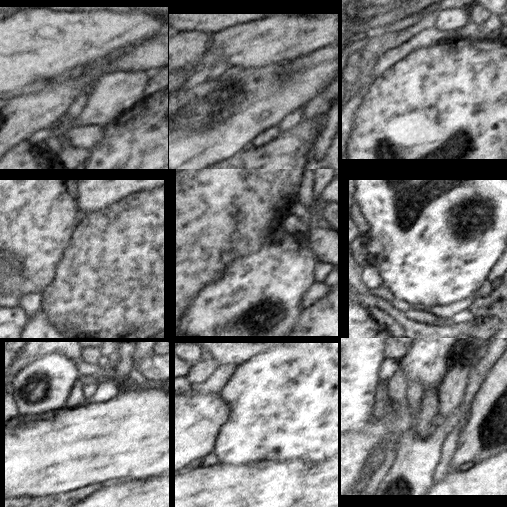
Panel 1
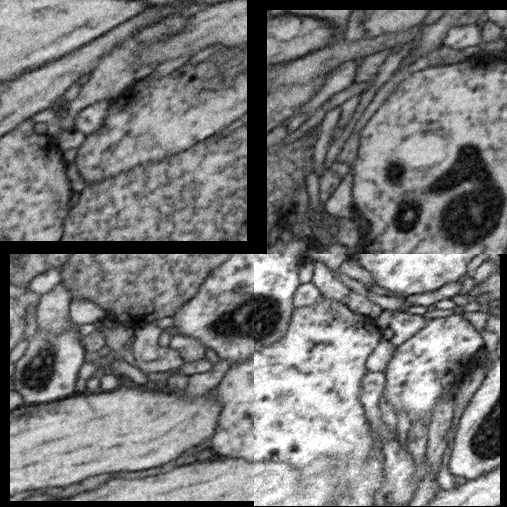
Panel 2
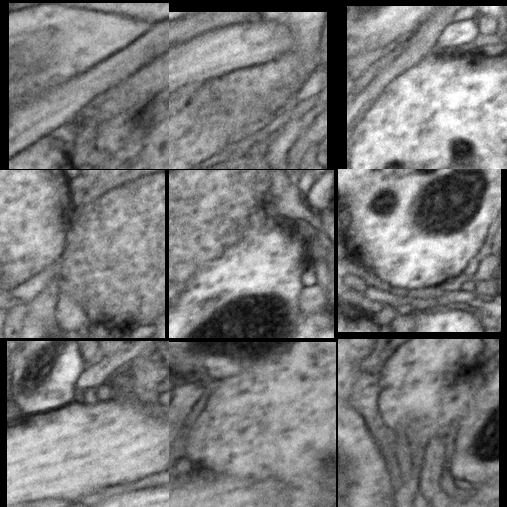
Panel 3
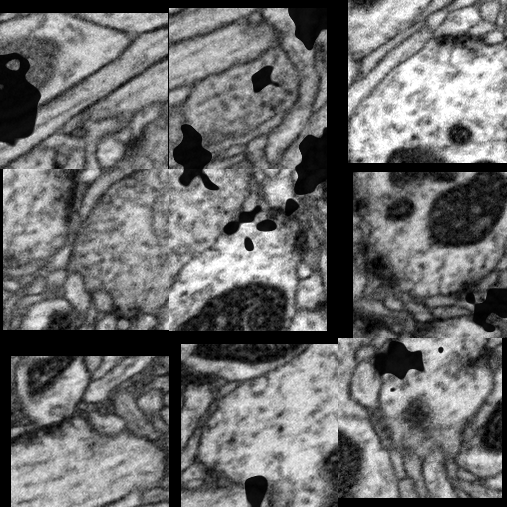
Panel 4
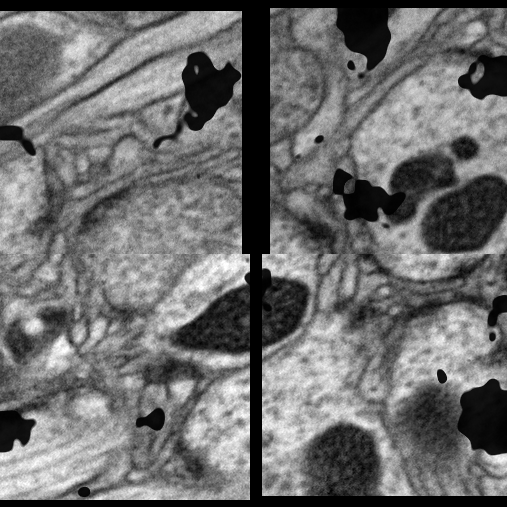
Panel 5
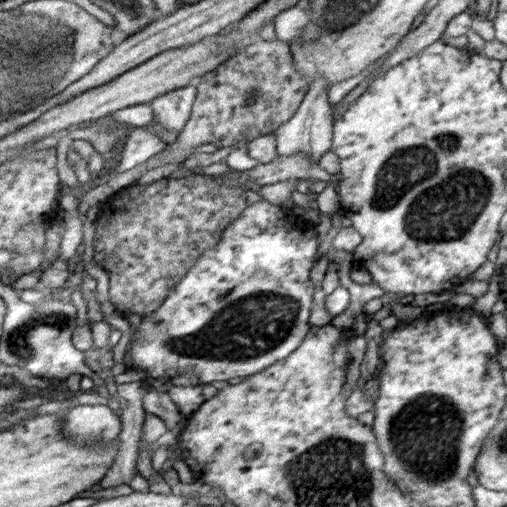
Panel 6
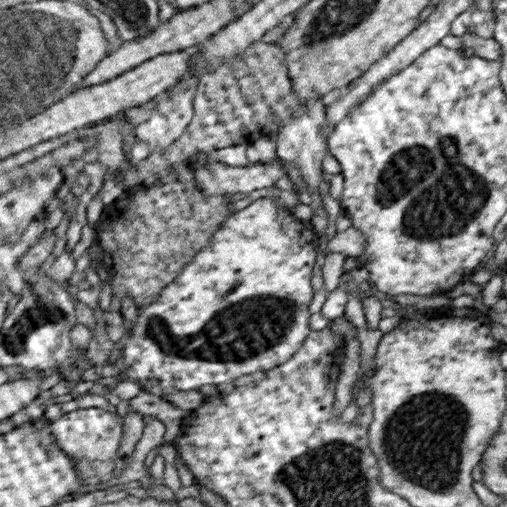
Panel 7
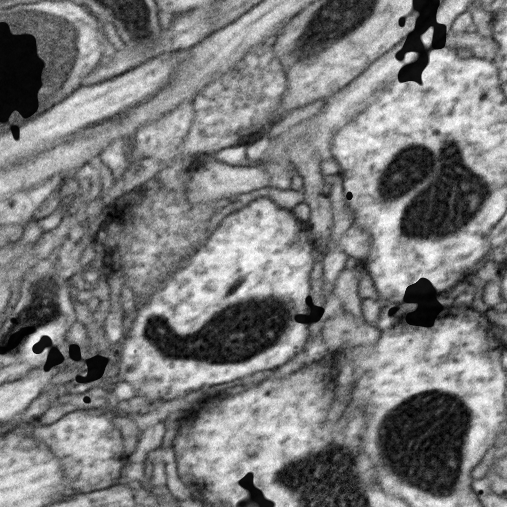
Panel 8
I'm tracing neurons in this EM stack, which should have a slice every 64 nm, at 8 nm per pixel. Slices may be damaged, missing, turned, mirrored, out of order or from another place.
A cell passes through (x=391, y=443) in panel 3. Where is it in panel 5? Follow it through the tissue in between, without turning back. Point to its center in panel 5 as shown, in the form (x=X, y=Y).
(x=374, y=386)

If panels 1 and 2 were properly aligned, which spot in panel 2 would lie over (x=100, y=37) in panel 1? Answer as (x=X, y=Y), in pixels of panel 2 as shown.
(x=94, y=17)

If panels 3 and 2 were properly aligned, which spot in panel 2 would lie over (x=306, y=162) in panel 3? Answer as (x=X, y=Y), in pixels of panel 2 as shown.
(x=330, y=159)

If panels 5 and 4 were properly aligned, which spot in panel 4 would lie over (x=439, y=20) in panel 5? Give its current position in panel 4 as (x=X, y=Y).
(x=433, y=6)

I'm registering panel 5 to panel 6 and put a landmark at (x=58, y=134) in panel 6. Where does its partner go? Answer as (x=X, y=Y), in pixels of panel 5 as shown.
(x=46, y=144)

